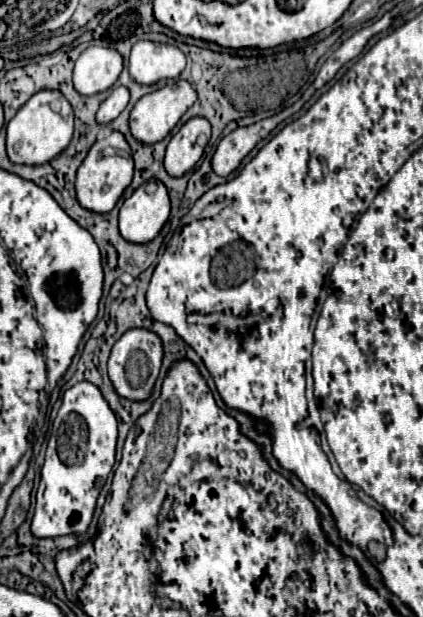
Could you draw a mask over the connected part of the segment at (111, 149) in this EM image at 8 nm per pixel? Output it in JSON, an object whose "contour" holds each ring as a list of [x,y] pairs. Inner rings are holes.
{"contour":[[[113,130],[107,138],[97,140],[89,148],[83,164],[79,166],[77,182],[75,182],[77,200],[81,202],[83,208],[105,214],[105,212],[113,210],[113,206],[121,198],[123,190],[131,184],[131,180],[133,180],[133,152],[131,152],[125,136],[117,130]]]}

